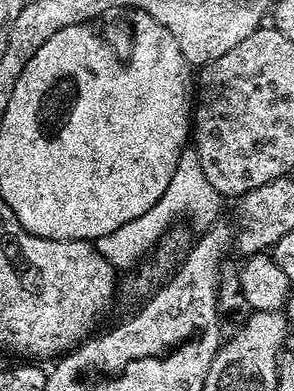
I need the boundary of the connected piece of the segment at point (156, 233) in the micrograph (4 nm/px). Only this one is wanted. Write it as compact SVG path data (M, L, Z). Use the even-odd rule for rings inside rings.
M186 148L179 156L179 164L175 164L175 174L171 176L171 184L167 184L163 196L159 196L159 200L155 200L155 204L147 208L143 216L123 224L123 228L115 228L115 232L107 232L107 236L96 238L97 251L99 256L103 256L103 260L113 265L114 270L124 272L131 269L132 271L140 267L141 263L153 253L163 235L182 220L188 220L194 227L197 225L198 231L208 230L220 219L217 217L221 214L221 205L223 205L221 194L215 192L215 188L211 188L211 184L207 181L207 175L203 172L203 164L199 160L196 149Z

